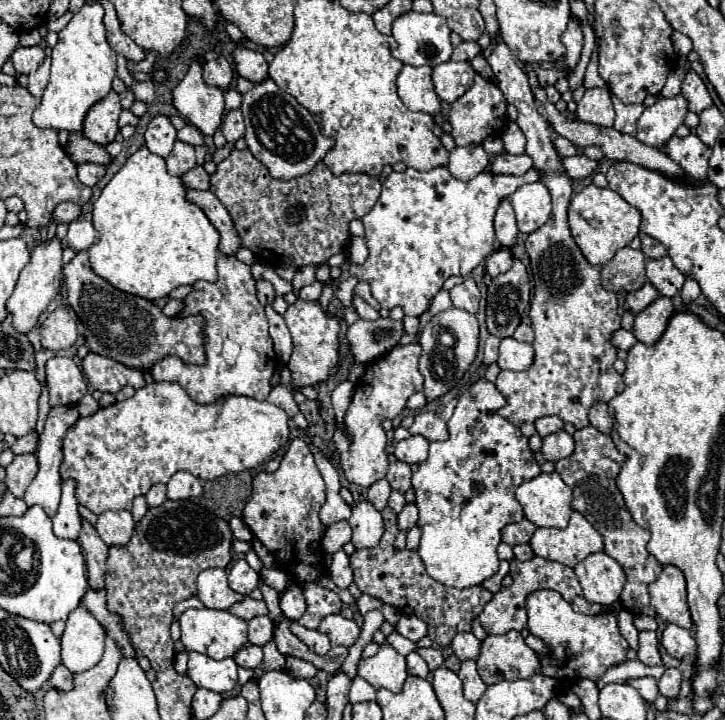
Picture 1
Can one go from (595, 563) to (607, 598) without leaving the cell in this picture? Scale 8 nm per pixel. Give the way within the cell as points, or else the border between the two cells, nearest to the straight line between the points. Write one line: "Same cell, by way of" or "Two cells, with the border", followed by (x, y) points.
Same cell, by way of (601, 582)

